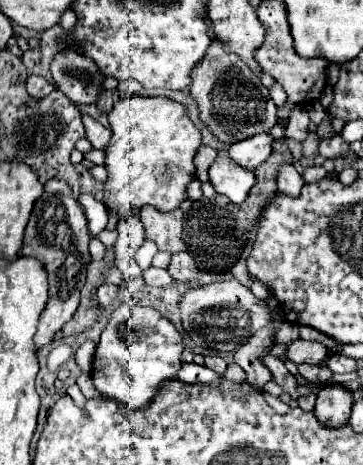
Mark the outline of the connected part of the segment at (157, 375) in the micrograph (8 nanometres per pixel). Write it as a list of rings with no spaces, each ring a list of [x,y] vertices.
[[[124,302],[110,314],[106,328],[102,330],[92,364],[94,386],[108,398],[120,400],[132,408],[142,408],[154,398],[164,380],[178,374],[182,350],[182,334],[168,318],[154,308]]]

